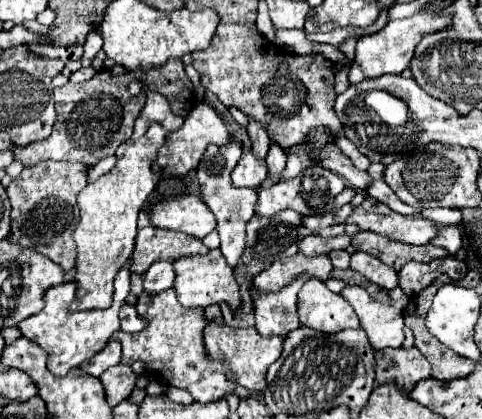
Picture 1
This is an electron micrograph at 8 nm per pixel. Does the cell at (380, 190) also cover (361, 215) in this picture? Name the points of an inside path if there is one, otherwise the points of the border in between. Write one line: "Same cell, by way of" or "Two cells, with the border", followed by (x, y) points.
Two cells, with the border (366, 194), (388, 205), (398, 214), (420, 217)

